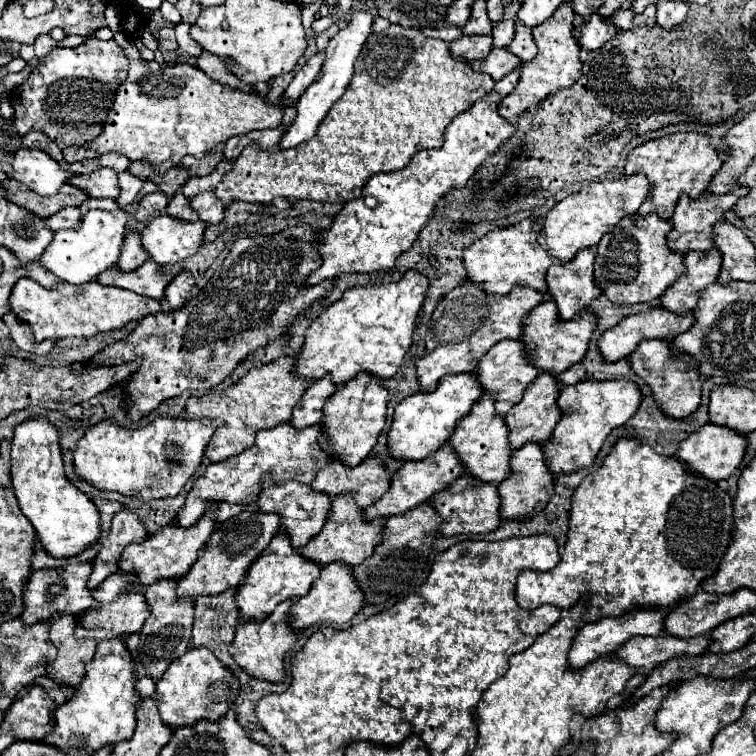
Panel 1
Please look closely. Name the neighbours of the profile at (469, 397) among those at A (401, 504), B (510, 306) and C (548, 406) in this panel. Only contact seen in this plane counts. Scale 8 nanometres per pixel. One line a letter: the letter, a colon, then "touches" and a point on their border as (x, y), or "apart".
A: touches (428, 455)
B: touches (442, 377)
C: apart

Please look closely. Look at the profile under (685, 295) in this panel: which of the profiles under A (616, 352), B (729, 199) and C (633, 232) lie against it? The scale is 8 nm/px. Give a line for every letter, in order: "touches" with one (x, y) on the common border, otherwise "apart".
A: touches (673, 312)
B: touches (697, 250)
C: touches (677, 278)

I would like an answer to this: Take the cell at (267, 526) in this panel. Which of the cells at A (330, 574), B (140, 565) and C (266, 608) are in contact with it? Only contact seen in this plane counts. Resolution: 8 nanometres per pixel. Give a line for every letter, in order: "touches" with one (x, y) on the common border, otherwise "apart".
A: apart
B: touches (198, 553)
C: touches (255, 559)

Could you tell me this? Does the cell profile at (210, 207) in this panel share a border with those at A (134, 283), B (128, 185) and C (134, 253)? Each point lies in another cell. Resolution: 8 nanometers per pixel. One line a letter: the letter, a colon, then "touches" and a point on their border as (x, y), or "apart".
A: apart
B: apart
C: apart

